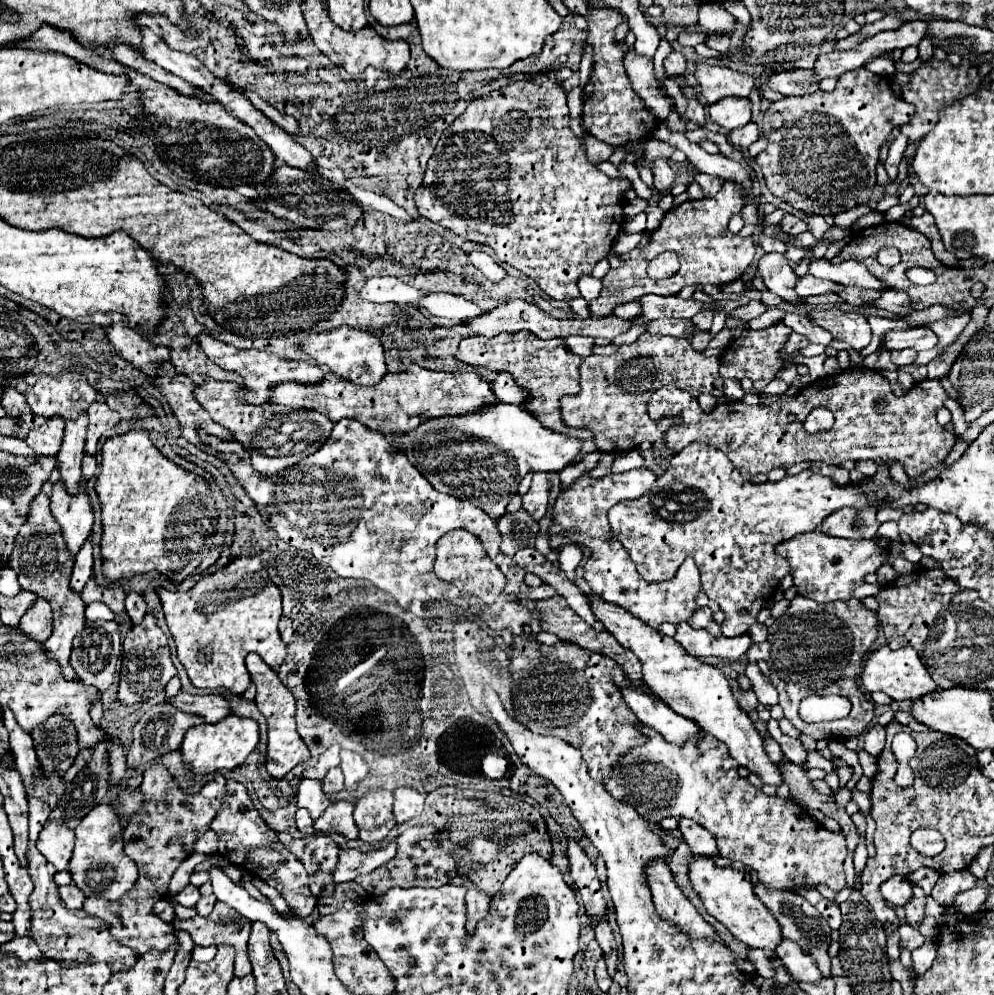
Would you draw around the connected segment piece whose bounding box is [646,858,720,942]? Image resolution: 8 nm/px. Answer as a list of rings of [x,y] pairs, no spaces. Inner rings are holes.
[[[658,858],[650,862],[650,866],[646,868],[646,878],[660,918],[674,922],[684,932],[690,932],[692,938],[714,938],[716,942],[720,942],[714,928],[698,914],[698,910],[676,886],[674,876],[664,860]]]

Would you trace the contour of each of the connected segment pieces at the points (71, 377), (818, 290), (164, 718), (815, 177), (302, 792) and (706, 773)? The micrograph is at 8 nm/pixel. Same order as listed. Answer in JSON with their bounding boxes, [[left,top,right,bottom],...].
[[26,372,104,420],[794,274,844,298],[128,700,204,768],[756,68,914,216],[298,780,330,820],[604,724,846,892]]

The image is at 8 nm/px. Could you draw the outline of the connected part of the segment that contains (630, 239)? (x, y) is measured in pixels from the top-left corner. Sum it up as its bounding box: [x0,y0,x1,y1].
[612,232,642,256]

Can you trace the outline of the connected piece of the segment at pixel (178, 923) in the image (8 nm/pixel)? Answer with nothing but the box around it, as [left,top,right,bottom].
[172,902,252,978]

